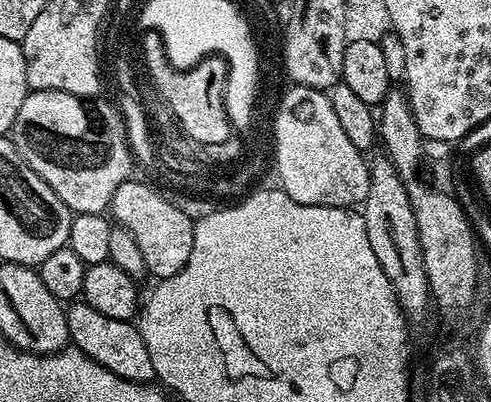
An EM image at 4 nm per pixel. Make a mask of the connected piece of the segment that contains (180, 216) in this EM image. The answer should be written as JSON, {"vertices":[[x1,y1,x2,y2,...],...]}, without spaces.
{"vertices":[[129,180,114,192,110,214,115,225,126,228,126,232,134,236,142,252,142,260,146,260,148,274,154,276,153,279,169,278,182,272,186,260,190,260,190,248,194,248,196,227,193,218,176,208,171,197,163,198,154,187]]}

